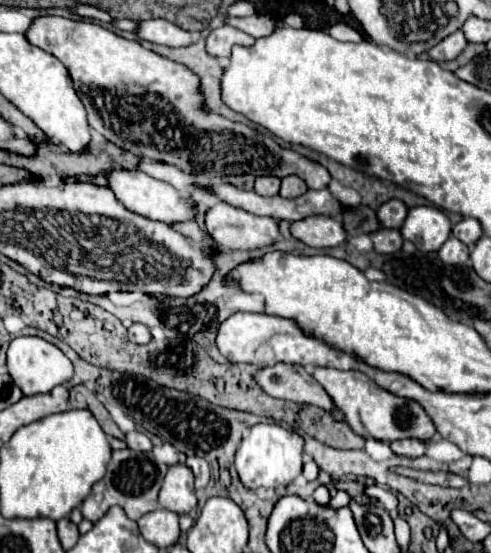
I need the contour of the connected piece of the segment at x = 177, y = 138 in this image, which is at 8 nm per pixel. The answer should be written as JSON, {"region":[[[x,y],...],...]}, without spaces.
{"region":[[[37,17],[27,33],[27,39],[35,47],[55,55],[67,67],[81,101],[85,101],[89,125],[103,133],[111,143],[133,155],[169,163],[193,175],[207,173],[211,179],[227,175],[273,175],[279,179],[287,175],[299,175],[309,189],[323,189],[331,181],[329,171],[321,163],[315,163],[293,149],[277,145],[269,135],[263,135],[245,123],[235,123],[217,113],[211,113],[205,105],[201,81],[191,69],[141,47],[137,41],[123,39],[97,23],[73,21],[65,17]]]}

